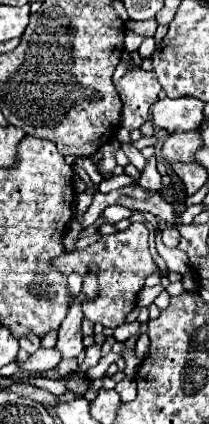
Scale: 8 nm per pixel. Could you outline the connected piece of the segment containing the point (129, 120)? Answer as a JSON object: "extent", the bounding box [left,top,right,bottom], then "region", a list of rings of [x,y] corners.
{"extent":[116,67,160,129],"region":[[[132,67],[116,83],[116,91],[124,103],[121,123],[126,129],[138,129],[150,117],[150,109],[158,99],[160,83],[154,71],[144,71],[142,67]]]}

